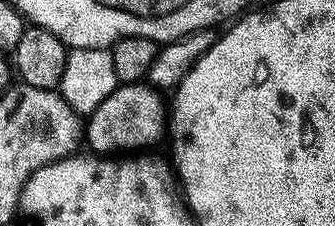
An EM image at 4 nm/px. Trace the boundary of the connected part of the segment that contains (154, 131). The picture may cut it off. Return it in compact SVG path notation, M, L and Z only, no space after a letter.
M148 82L127 83L118 85L93 112L87 116L83 127L83 139L88 150L102 157L110 153L137 153L149 149L152 143L157 143L167 135L167 103L161 100L162 92Z

